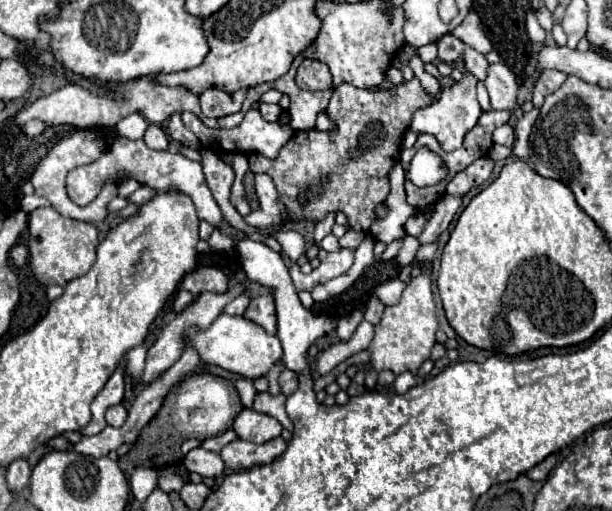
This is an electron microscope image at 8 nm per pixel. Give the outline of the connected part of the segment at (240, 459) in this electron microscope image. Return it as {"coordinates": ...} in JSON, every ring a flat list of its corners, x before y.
{"coordinates":[[279,436,265,444,253,444,245,440,233,440,229,442,219,454,227,468,231,470,247,470,255,464,271,464,281,456,287,448,287,442]]}

